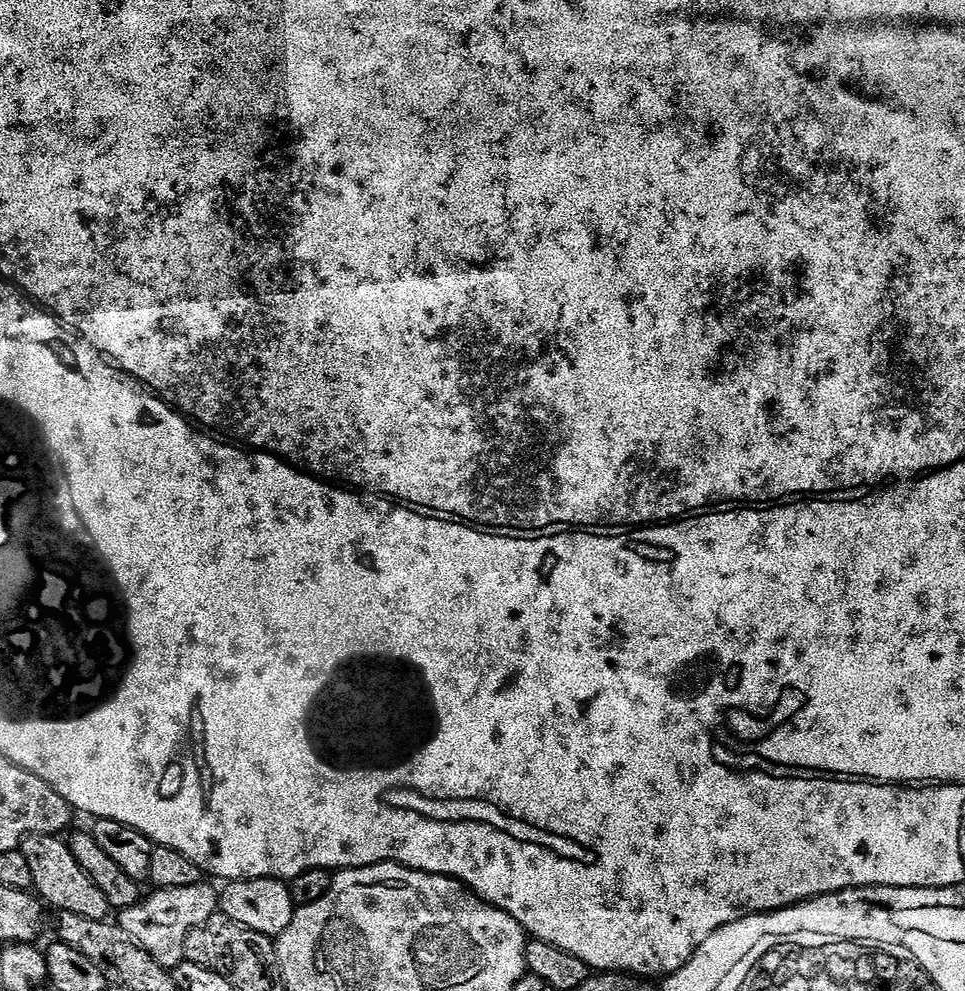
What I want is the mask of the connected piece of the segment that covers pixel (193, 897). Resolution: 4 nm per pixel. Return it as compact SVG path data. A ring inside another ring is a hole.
M207 882L181 888L157 888L149 891L134 906L119 913L118 923L136 944L140 944L162 967L169 970L179 966L184 958L184 943L190 930L207 924L218 910L218 892Z

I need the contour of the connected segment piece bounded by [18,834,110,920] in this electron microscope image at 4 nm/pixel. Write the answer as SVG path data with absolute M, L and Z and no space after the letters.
M34 834L28 836L20 843L19 852L26 854L26 863L30 865L30 871L34 878L32 888L35 895L49 909L56 908L57 913L69 912L78 914L78 918L87 920L108 920L110 909L106 894L94 886L94 878L78 866L78 858L74 858L72 849L67 839L60 836L47 836L46 834Z

